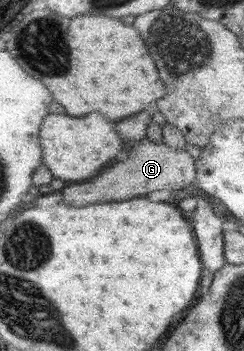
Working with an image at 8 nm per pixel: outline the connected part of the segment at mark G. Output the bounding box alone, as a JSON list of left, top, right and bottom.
[62,139,197,206]

